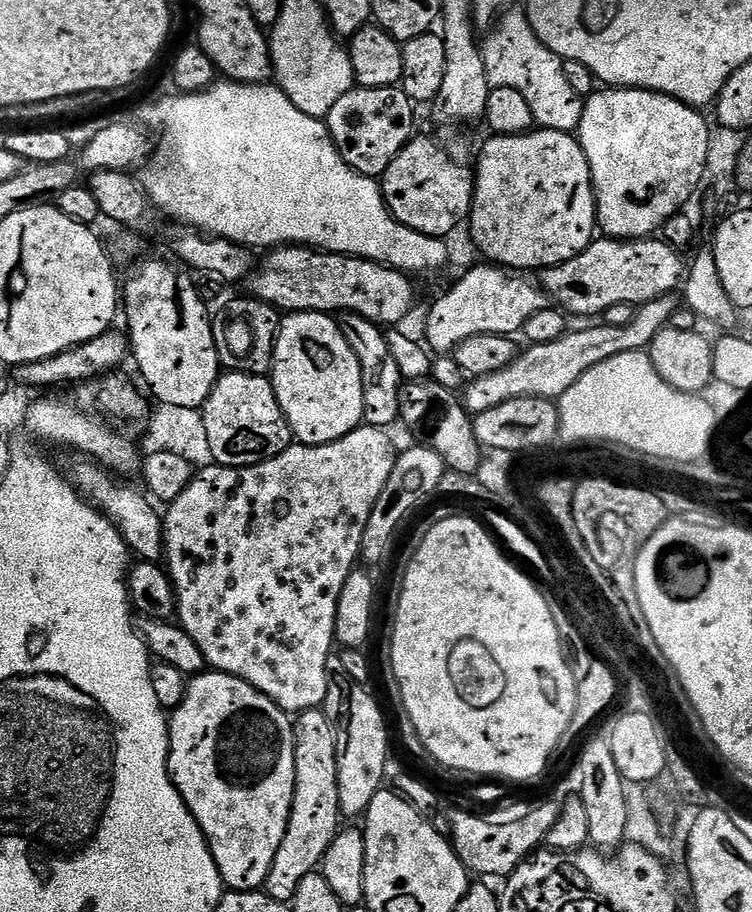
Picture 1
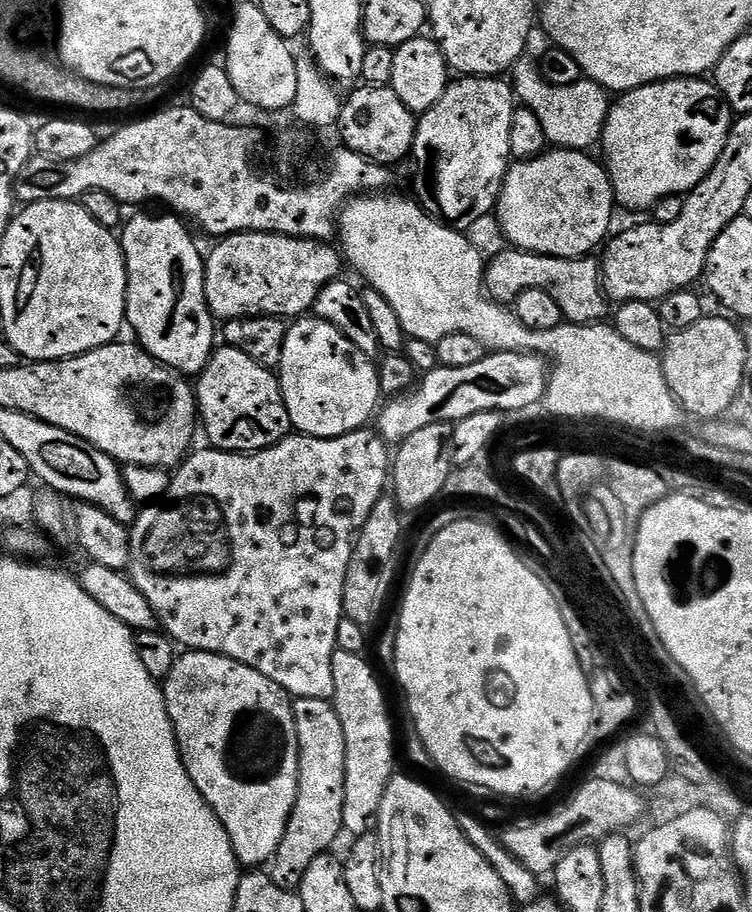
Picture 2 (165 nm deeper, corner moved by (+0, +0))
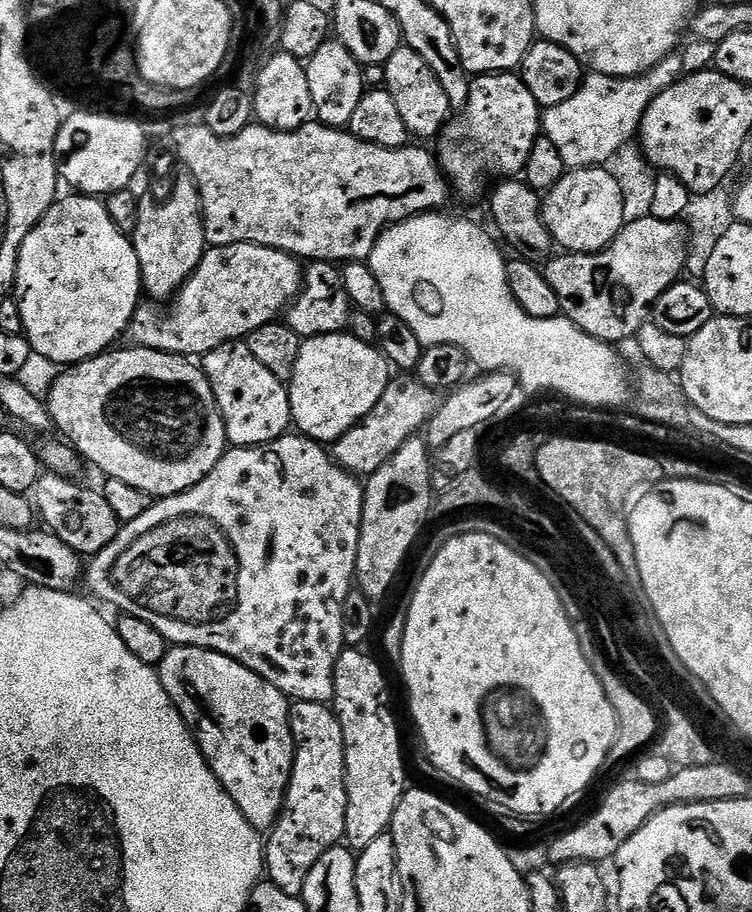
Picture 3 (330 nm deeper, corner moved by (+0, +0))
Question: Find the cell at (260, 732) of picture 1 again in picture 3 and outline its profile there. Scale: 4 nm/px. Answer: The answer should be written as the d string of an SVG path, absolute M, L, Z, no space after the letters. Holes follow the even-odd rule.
M169 647L159 662L158 671L166 694L180 711L181 718L199 744L200 753L204 755L210 770L216 775L226 794L234 798L234 806L238 806L252 828L270 828L284 806L288 775L292 772L294 745L292 727L288 721L289 697L234 658L205 648Z

